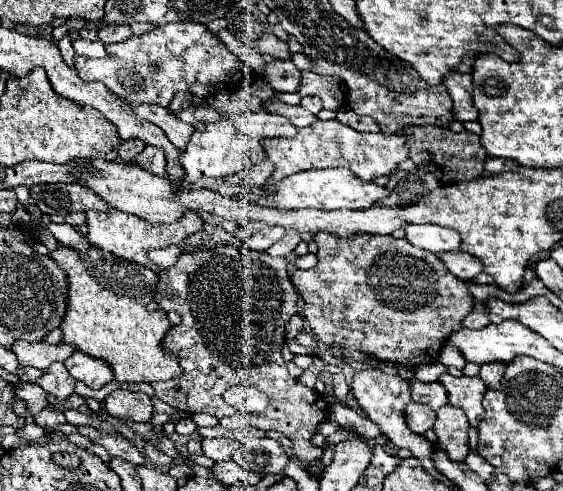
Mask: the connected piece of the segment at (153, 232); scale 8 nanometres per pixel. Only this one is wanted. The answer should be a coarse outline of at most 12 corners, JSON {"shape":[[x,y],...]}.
{"shape":[[88,211],[88,243],[156,271],[150,249],[204,229],[196,213],[150,223]]}

